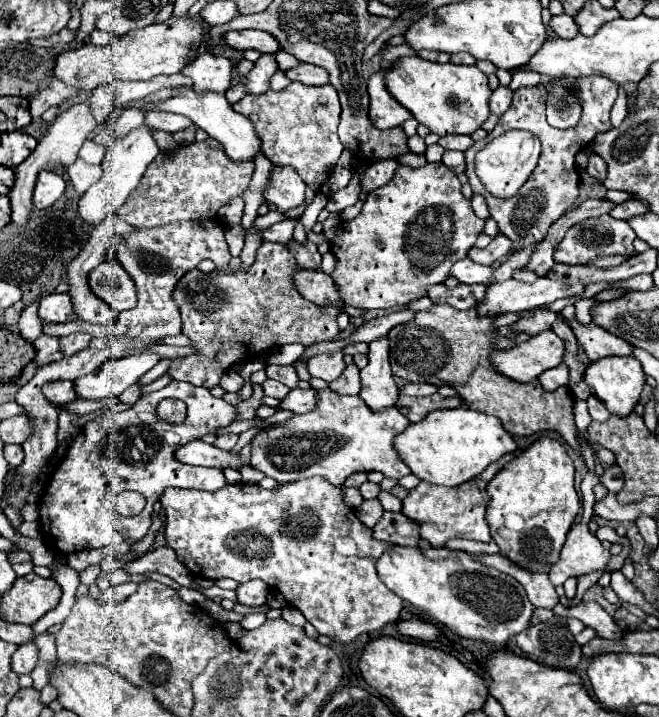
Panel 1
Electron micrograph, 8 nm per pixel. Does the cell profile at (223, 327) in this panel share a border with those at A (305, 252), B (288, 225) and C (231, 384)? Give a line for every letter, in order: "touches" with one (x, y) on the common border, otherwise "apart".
A: touches (294, 256)
B: touches (275, 241)
C: touches (222, 375)

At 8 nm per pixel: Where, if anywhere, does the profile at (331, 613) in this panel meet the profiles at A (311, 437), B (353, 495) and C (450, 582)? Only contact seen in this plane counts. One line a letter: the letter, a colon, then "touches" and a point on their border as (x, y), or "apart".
A: touches (310, 477)
B: touches (345, 501)
C: touches (383, 581)

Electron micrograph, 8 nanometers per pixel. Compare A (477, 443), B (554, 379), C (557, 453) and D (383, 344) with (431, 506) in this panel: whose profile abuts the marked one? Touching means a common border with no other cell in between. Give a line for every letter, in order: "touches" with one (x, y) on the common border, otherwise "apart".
A: touches (469, 480)
B: apart
C: touches (488, 496)
D: apart

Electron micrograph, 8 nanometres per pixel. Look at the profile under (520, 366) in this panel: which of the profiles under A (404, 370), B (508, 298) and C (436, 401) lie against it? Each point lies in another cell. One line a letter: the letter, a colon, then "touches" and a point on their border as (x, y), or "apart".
A: touches (504, 373)
B: apart
C: apart

